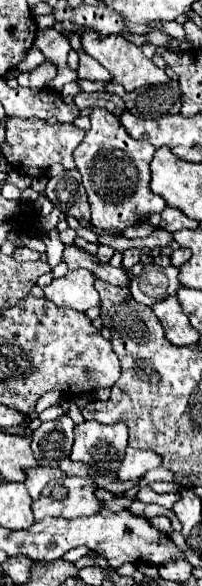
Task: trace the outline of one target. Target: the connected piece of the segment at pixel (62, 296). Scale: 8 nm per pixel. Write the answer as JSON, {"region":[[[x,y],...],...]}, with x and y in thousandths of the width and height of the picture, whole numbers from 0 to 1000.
{"region":[[[366,461],[307,474],[267,474],[218,491],[218,505],[287,526],[426,532],[455,522],[495,522],[495,505],[465,495],[455,481],[465,471],[436,461]]]}

